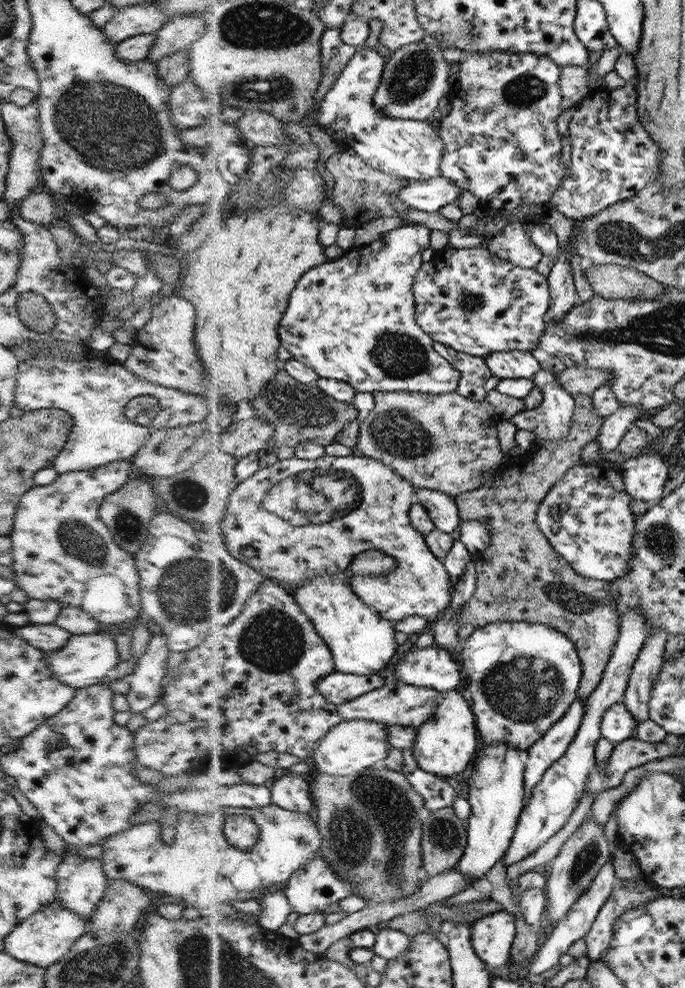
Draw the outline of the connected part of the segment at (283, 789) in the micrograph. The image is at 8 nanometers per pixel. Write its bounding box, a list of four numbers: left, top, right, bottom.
[271,772,314,813]

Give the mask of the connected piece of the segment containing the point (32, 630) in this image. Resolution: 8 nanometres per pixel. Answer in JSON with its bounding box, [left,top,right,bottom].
[17,623,72,653]

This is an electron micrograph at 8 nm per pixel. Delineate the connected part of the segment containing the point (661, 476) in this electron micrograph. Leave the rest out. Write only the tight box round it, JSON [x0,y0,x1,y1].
[621,452,669,503]

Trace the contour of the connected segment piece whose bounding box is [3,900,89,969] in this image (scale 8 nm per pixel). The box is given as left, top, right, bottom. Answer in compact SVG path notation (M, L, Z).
M55 900L17 924L14 930L3 938L4 948L10 956L45 969L65 956L80 936L88 931L88 927L89 923L80 914L63 909Z

